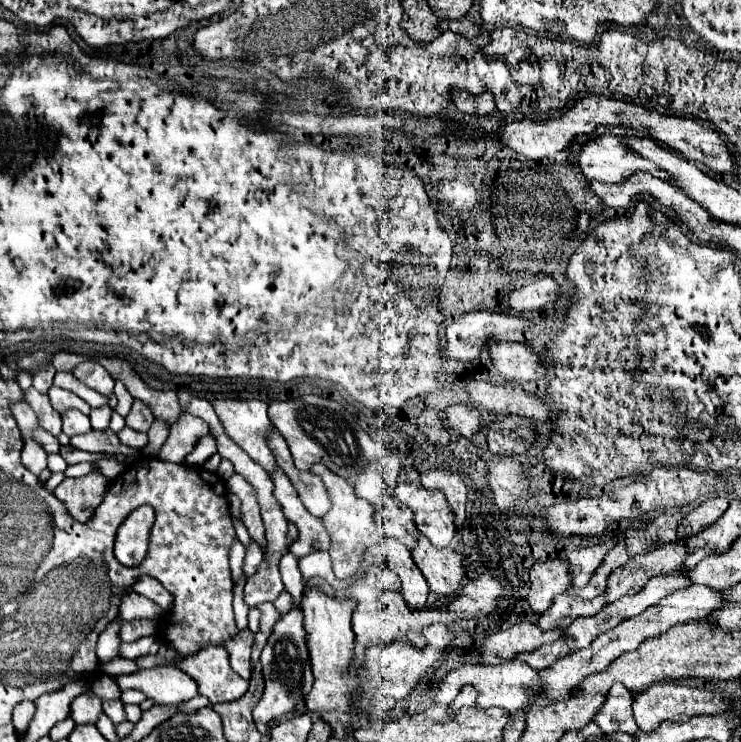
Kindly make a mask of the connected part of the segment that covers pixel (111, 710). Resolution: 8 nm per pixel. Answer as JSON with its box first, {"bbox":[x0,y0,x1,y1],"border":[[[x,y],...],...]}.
{"bbox":[103,700,127,724],"border":[[[105,700],[105,702],[103,702],[103,712],[107,712],[107,716],[109,716],[115,724],[127,720],[127,718],[125,718],[125,712],[123,712],[121,700]]]}

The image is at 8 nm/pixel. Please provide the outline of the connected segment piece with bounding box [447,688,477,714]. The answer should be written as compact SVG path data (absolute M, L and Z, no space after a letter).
M463 688L463 692L459 692L459 696L449 704L449 714L455 714L457 712L457 708L461 708L461 706L469 706L469 708L473 708L473 706L477 706L475 704L475 692L473 692L473 688Z

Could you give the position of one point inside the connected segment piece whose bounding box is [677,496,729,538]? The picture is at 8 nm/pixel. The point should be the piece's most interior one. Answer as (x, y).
(704, 515)

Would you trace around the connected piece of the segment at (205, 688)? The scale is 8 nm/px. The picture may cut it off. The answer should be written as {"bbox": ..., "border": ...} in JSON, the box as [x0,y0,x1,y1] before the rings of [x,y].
{"bbox":[169,646,249,704],"border":[[[209,646],[193,656],[181,656],[169,662],[199,682],[199,694],[207,696],[211,704],[233,702],[247,692],[249,682],[235,674],[229,666],[227,650],[221,646]]]}

